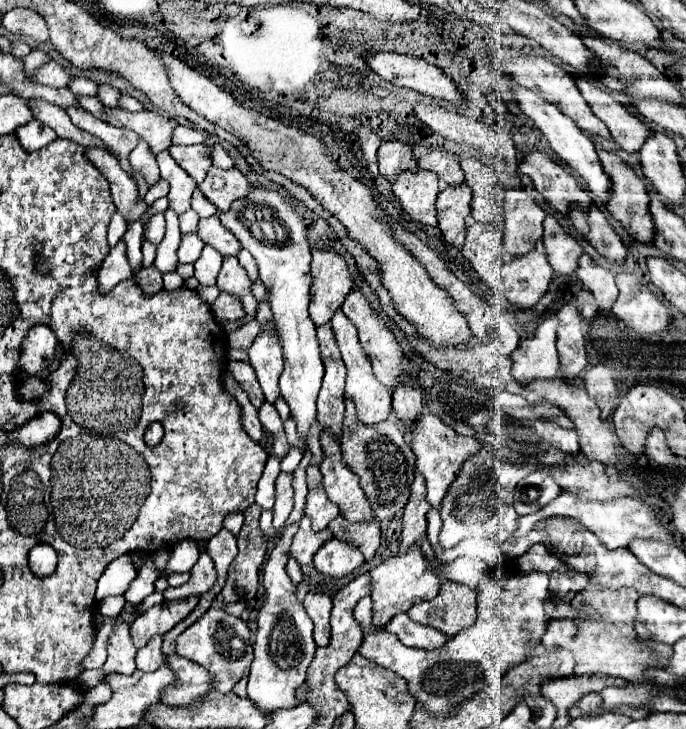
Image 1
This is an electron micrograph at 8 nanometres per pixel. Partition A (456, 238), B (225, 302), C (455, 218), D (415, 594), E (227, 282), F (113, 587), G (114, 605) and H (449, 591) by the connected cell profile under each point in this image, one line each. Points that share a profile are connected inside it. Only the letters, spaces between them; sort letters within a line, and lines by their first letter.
A C
B
D
E
F
G
H

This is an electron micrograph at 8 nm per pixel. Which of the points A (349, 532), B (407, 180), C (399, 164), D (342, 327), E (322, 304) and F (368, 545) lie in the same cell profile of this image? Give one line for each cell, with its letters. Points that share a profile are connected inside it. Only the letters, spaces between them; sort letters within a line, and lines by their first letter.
A F
B
C
D
E

